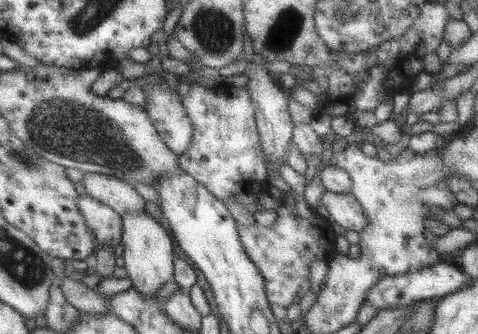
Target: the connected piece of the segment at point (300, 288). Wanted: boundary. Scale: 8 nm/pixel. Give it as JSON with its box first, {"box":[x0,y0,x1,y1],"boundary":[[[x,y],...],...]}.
{"box":[236,164,336,309],"boundary":[[[280,164],[280,177],[287,181],[290,191],[282,194],[281,205],[276,210],[274,225],[262,227],[240,225],[236,223],[240,244],[257,267],[264,279],[264,289],[268,303],[280,305],[287,309],[290,304],[300,301],[302,295],[309,290],[308,266],[316,259],[329,261],[335,252],[336,235],[332,231],[331,221],[318,214],[304,201],[302,191],[305,186],[304,175],[295,172],[288,164]]]}

